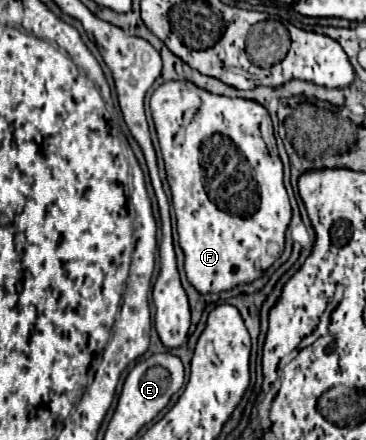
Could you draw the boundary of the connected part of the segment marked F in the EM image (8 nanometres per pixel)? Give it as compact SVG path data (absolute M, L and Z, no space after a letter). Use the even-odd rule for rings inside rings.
M166 82L160 88L156 88L156 92L152 94L150 110L158 132L160 152L166 164L168 184L172 190L178 244L184 252L184 270L188 282L200 294L228 292L238 284L254 282L284 252L284 234L292 218L290 200L284 188L284 168L278 156L272 120L266 108L252 100L210 94L190 82ZM226 212L230 216L240 216L240 218L250 218L254 212L256 214L254 220L228 220Z

